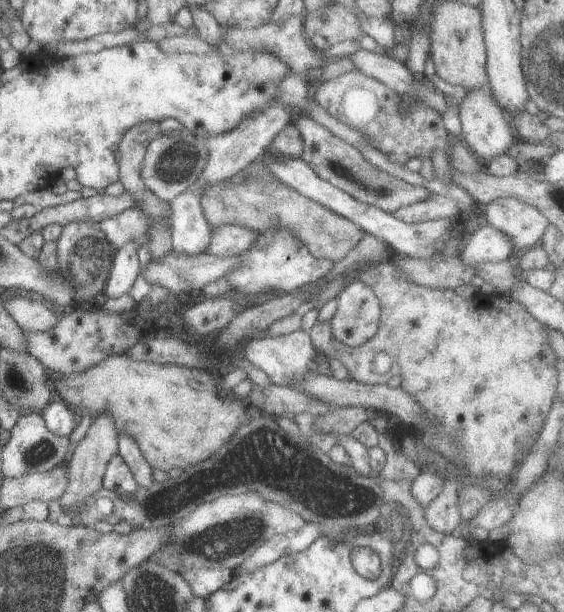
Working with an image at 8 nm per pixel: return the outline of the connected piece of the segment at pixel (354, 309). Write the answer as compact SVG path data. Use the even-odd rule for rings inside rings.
M354 279L335 297L336 311L329 320L336 342L347 347L365 343L376 332L380 317L379 302L374 291Z

